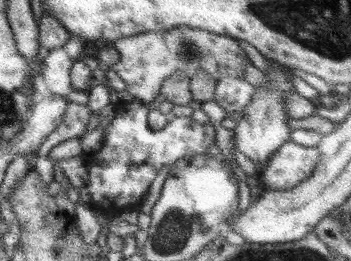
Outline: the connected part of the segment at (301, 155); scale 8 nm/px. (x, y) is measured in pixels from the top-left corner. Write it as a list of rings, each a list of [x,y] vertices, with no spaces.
[[[290,140],[282,144],[260,170],[258,177],[264,189],[290,190],[304,182],[319,161],[319,150]]]

